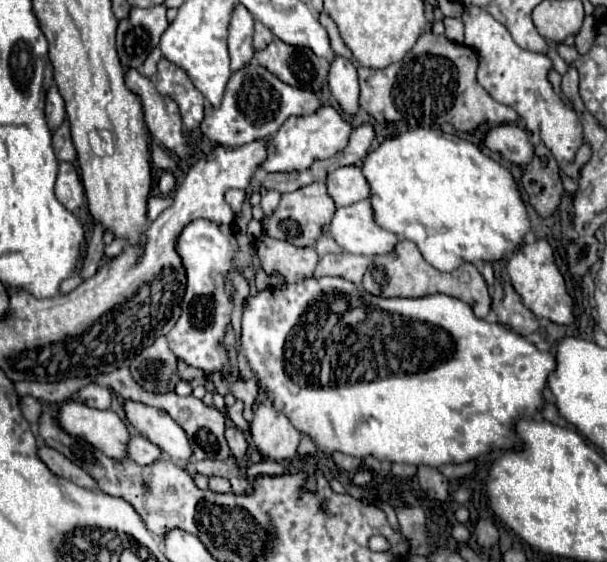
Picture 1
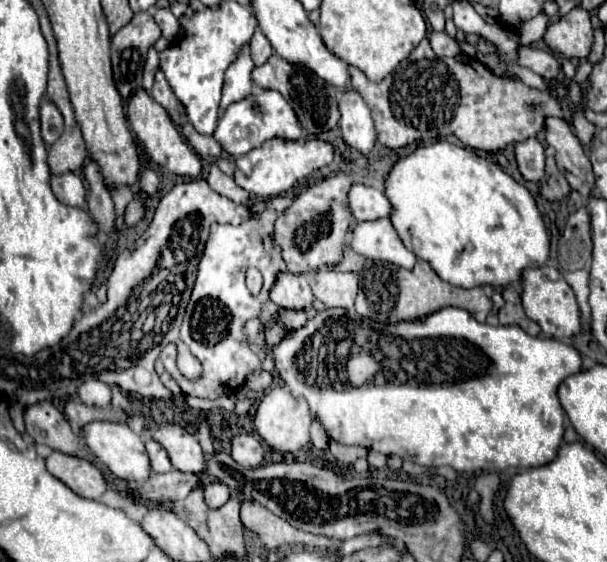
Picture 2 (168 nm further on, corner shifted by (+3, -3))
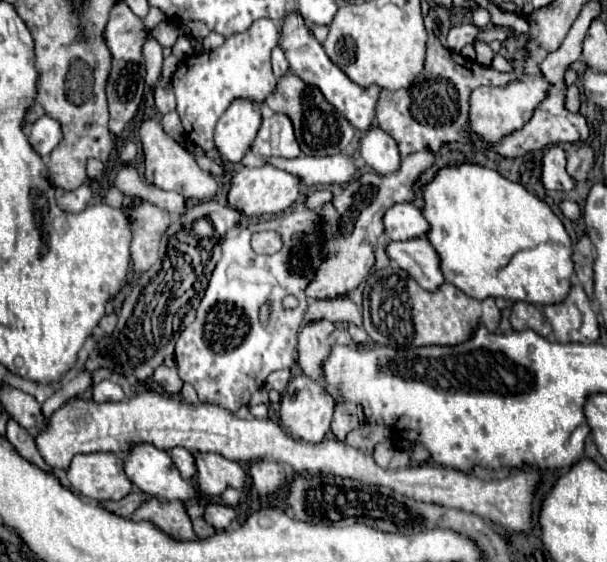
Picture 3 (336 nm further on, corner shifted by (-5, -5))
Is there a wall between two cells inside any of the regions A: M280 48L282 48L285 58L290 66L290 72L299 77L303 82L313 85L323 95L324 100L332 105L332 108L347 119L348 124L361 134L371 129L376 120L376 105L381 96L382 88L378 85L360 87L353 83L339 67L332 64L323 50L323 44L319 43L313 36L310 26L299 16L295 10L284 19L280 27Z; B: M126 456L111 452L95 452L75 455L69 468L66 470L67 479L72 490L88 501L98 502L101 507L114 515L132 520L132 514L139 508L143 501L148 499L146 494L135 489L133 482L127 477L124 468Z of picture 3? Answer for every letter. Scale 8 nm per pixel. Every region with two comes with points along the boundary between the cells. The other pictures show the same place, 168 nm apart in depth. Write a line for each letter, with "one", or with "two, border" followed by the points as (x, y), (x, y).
A: one
B: two, border (134, 489), (121, 498), (103, 500), (99, 503)

